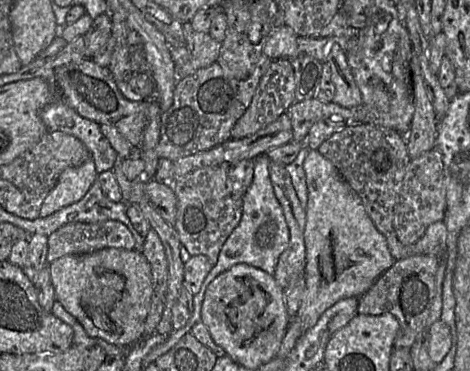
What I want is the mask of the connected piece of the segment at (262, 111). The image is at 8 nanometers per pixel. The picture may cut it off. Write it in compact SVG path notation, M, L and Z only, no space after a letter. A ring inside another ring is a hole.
M284 58L272 60L268 70L260 79L251 104L231 130L230 138L240 139L250 136L275 121L294 102L297 101L295 98L295 88L294 69L290 59Z

